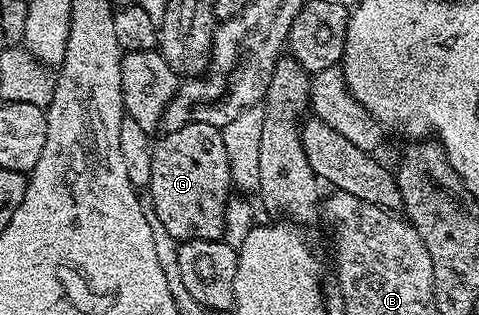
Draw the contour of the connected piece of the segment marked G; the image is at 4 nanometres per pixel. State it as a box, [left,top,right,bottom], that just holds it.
[149,122,233,242]

